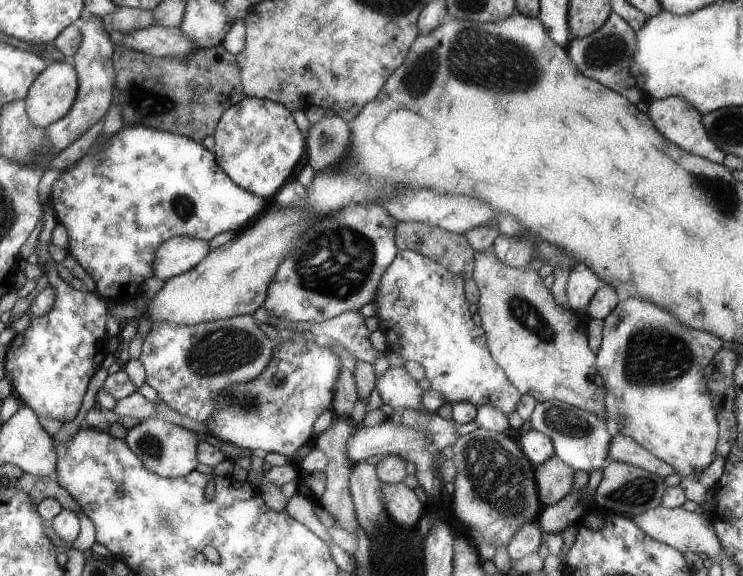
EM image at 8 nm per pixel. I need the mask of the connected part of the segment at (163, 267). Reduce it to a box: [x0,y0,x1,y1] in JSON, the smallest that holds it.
[154,235,210,282]

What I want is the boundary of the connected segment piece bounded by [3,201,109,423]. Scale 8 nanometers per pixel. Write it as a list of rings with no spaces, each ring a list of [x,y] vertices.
[[[44,202],[44,218],[35,253],[38,255],[39,268],[55,291],[55,305],[51,312],[32,319],[24,332],[16,334],[8,345],[3,364],[14,387],[14,394],[22,404],[32,408],[42,420],[66,423],[76,418],[90,378],[109,354],[109,350],[106,350],[106,320],[109,315],[106,304],[100,302],[96,294],[75,290],[60,278],[57,264],[48,253],[51,235],[57,224],[51,203]]]

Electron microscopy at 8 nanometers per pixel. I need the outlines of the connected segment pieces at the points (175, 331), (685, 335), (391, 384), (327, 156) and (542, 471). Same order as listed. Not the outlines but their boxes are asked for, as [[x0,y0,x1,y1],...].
[[139,315,275,423],[598,297,726,479],[375,367,428,412],[307,113,351,172],[535,456,576,509]]

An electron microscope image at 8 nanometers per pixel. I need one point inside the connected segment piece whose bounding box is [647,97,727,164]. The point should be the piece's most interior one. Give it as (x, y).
(676, 120)

